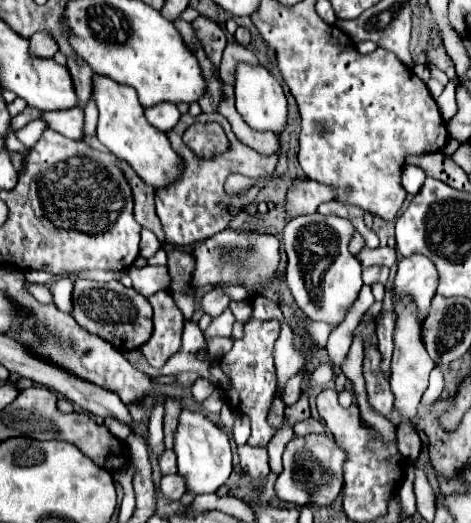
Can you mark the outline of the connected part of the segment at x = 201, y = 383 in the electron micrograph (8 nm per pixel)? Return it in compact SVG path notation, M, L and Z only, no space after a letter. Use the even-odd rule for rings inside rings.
M199 378L195 384L193 384L193 388L191 388L191 392L193 392L193 398L201 404L207 396L211 396L211 392L215 390L215 384L211 384L209 380L203 380L203 378Z

